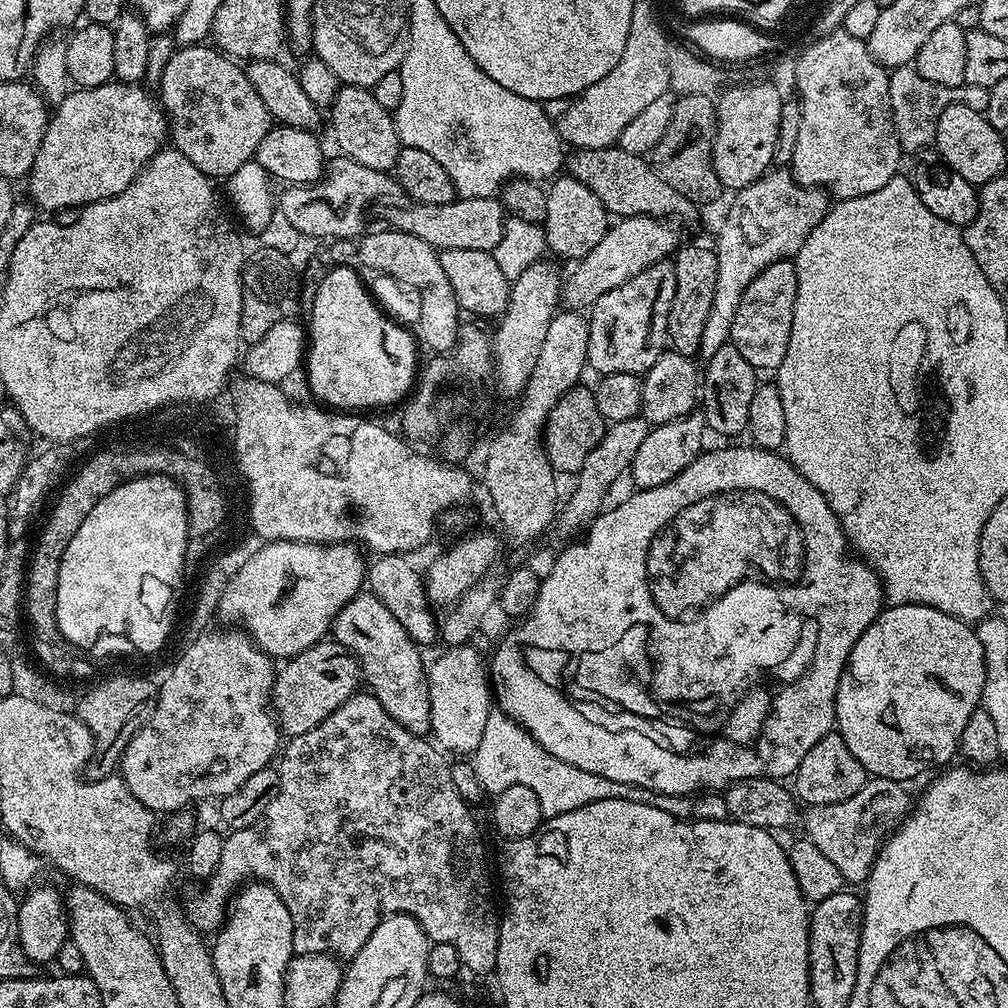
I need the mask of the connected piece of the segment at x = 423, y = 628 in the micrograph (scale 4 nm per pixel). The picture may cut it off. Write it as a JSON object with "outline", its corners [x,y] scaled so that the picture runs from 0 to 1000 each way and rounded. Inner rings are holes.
{"outline":[[[378,549],[372,553],[370,559],[366,559],[363,565],[363,579],[366,586],[372,588],[373,592],[383,601],[387,609],[390,609],[407,629],[407,633],[415,641],[434,638],[435,635],[435,611],[433,613],[431,600],[425,594],[425,585],[422,572],[408,560],[406,553],[400,549]]]}

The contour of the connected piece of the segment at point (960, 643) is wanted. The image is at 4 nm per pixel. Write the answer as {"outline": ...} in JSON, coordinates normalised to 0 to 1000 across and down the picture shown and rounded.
{"outline":[[[886,599],[859,621],[843,645],[841,660],[831,677],[827,722],[862,771],[902,776],[928,758],[939,759],[939,754],[949,749],[954,724],[958,724],[958,716],[973,701],[977,677],[974,637],[970,637],[963,618],[923,601]]]}

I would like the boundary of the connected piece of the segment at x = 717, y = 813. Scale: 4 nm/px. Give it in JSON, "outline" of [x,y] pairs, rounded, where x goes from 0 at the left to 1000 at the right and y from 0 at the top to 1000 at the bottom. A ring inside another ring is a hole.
{"outline":[[[499,704],[485,706],[482,712],[482,724],[478,724],[478,736],[474,736],[467,754],[473,776],[485,788],[502,784],[502,780],[522,780],[530,784],[530,788],[534,788],[534,797],[538,799],[538,808],[542,812],[573,804],[585,796],[594,794],[628,794],[638,798],[648,798],[653,804],[661,804],[661,808],[665,808],[671,813],[723,813],[718,791],[710,784],[695,784],[686,790],[662,790],[640,782],[605,776],[605,772],[573,764],[573,760],[565,760],[565,756],[550,752],[550,748],[543,746],[518,719],[513,718]]]}

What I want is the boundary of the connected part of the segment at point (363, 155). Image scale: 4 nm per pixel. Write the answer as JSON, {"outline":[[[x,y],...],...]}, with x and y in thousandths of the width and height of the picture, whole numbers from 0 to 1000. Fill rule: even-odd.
{"outline":[[[350,83],[338,86],[327,108],[329,114],[329,135],[333,138],[336,150],[367,169],[388,172],[395,161],[399,146],[390,112],[375,105],[371,93],[364,87]]]}

